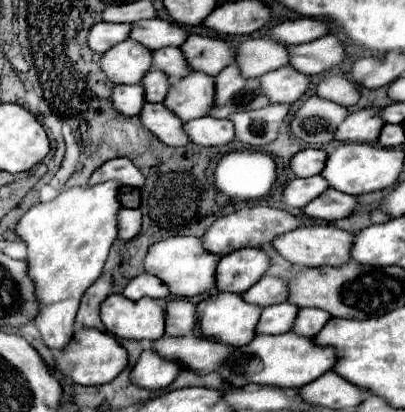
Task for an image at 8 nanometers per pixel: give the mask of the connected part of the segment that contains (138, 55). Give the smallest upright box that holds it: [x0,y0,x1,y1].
[100,38,152,84]

